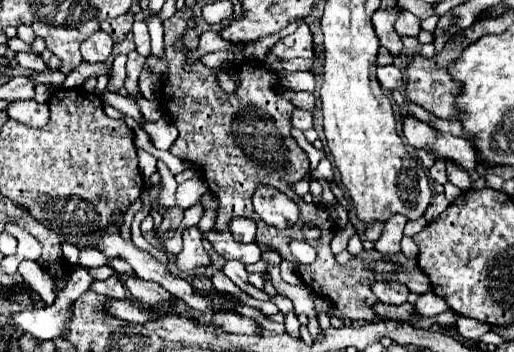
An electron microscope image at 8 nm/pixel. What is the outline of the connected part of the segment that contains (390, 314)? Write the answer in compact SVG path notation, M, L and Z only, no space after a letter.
M378 303L376 305L376 313L386 317L386 319L398 319L398 321L412 321L414 317L420 315L412 303L402 303L402 305Z

